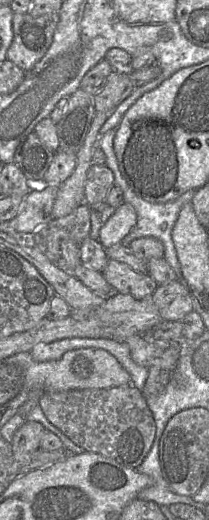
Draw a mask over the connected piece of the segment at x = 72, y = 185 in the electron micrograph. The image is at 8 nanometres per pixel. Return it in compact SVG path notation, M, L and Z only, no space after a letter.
M114 111L96 112L87 132L84 144L76 155L73 173L60 185L52 209L52 219L70 214L85 201L85 182L92 165L92 151L97 146L99 130Z

